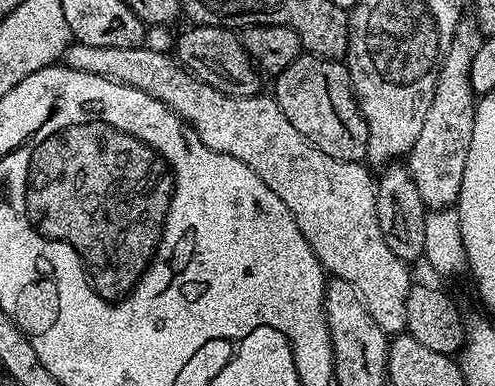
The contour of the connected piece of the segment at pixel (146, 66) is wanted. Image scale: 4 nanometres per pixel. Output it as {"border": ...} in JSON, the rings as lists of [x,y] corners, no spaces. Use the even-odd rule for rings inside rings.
{"border":[[[70,44],[66,48],[63,58],[64,64],[75,71],[83,71],[91,75],[99,75],[103,79],[111,79],[118,81],[120,85],[130,85],[139,91],[143,91],[147,95],[151,95],[151,99],[159,99],[159,103],[166,105],[175,116],[181,118],[186,125],[199,135],[199,139],[203,139],[203,143],[207,147],[211,147],[211,151],[216,153],[226,153],[235,159],[239,159],[243,163],[247,163],[247,167],[251,167],[251,171],[255,171],[255,175],[259,175],[259,179],[263,179],[263,183],[267,183],[267,187],[271,187],[271,191],[275,191],[275,195],[279,195],[279,199],[283,199],[283,203],[287,203],[287,207],[291,211],[291,215],[295,219],[295,223],[299,227],[299,231],[303,231],[303,239],[307,239],[307,243],[311,247],[311,251],[315,251],[315,255],[319,259],[321,268],[326,274],[332,275],[339,280],[346,280],[355,287],[362,300],[365,301],[366,307],[375,319],[375,323],[383,330],[386,335],[400,335],[406,332],[405,324],[407,323],[407,297],[409,295],[409,286],[411,278],[409,278],[410,266],[399,259],[399,255],[395,255],[395,251],[391,251],[391,247],[387,247],[387,239],[383,239],[383,231],[379,231],[379,215],[377,214],[377,190],[375,188],[374,174],[369,174],[370,170],[364,164],[356,161],[340,161],[339,159],[331,159],[331,155],[323,155],[323,151],[319,151],[314,147],[309,140],[303,135],[299,135],[299,131],[295,131],[295,127],[291,127],[291,123],[287,119],[287,115],[283,115],[283,111],[277,105],[276,100],[269,95],[258,95],[256,97],[232,97],[223,91],[219,91],[215,87],[211,87],[206,81],[200,81],[195,74],[190,73],[176,56],[169,53],[161,53],[155,47],[91,47],[90,45]]]}

